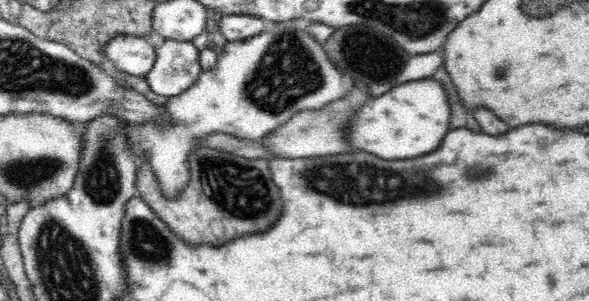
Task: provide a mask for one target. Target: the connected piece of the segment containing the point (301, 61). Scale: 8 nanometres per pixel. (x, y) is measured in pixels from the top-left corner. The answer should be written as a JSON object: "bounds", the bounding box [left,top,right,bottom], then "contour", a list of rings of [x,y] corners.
{"bounds":[129,19,351,197],"contour":[[[289,19],[275,21],[273,31],[264,30],[254,37],[243,40],[226,41],[217,55],[217,63],[213,69],[202,71],[195,83],[184,93],[169,98],[167,112],[171,117],[171,125],[135,125],[130,123],[129,138],[132,148],[137,149],[139,166],[141,156],[149,156],[149,164],[161,184],[163,193],[173,197],[179,193],[189,181],[188,154],[195,149],[193,140],[205,138],[208,134],[222,132],[237,138],[259,141],[279,125],[288,121],[295,113],[304,110],[319,110],[323,107],[347,97],[351,87],[343,83],[343,75],[335,69],[335,65],[327,59],[325,44],[319,43],[307,30],[311,21],[307,19]]]}

